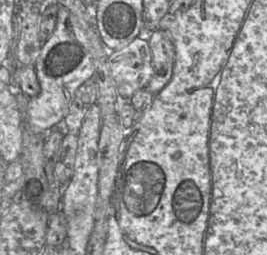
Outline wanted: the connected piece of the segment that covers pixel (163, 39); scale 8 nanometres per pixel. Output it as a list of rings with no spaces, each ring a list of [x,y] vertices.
[[[160,28],[148,33],[147,38],[152,53],[154,74],[146,89],[152,94],[157,94],[164,89],[172,78],[175,47],[169,33]]]

